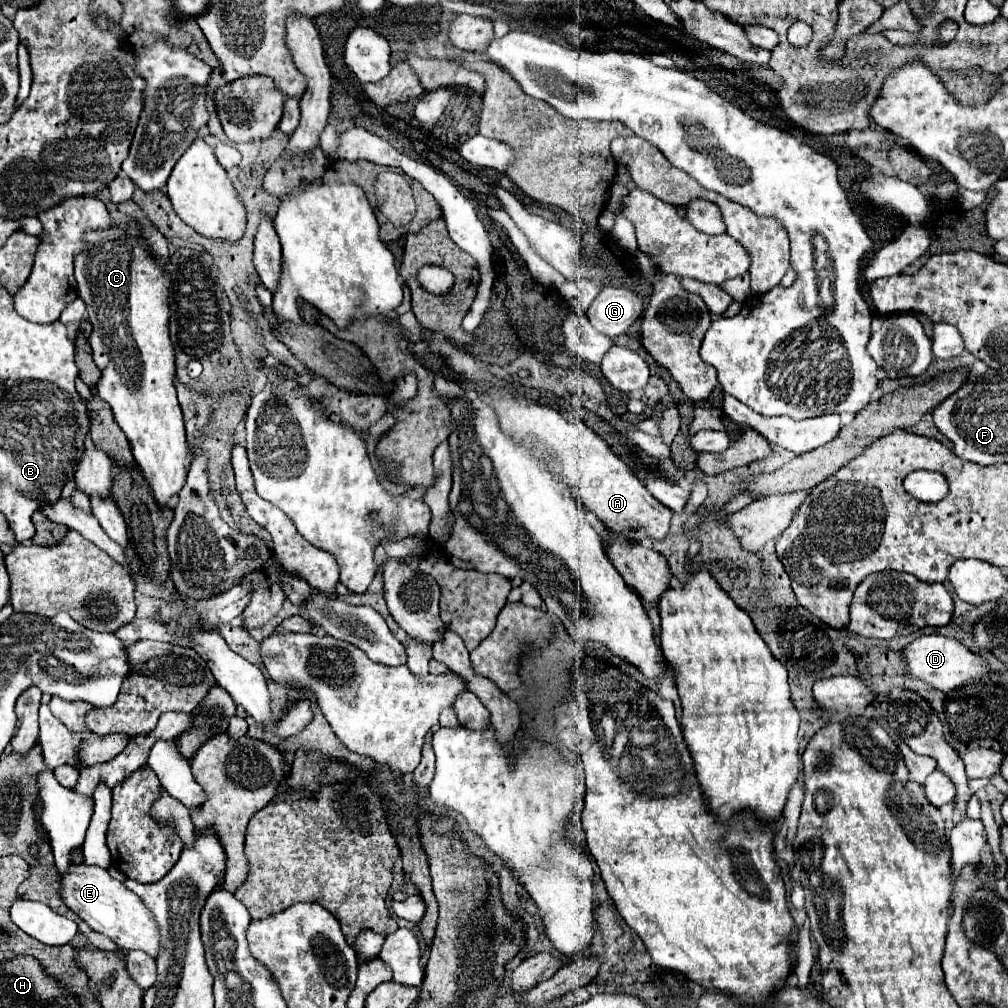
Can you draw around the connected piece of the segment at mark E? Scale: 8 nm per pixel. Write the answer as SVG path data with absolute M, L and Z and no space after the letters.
M71 865L65 875L61 875L61 889L59 895L63 903L79 915L93 931L111 937L121 949L141 949L151 957L159 955L159 927L155 925L147 907L129 891L121 881L115 881L107 869L95 865Z

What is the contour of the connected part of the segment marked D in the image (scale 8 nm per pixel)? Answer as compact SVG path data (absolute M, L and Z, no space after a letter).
M935 633L921 635L913 643L909 643L905 647L905 663L907 663L909 677L921 679L943 693L951 693L951 691L967 685L973 679L985 679L991 673L989 663L981 655L973 653L957 639L951 639L945 635L935 635Z

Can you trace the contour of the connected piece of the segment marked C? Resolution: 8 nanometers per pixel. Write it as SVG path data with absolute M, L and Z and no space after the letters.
M133 221L127 229L121 225L111 225L109 229L89 229L83 235L85 247L75 255L75 279L77 295L87 305L87 315L93 325L89 335L89 345L93 349L93 359L101 371L101 379L95 389L101 399L105 399L119 427L125 431L137 465L143 469L151 491L159 505L167 505L173 495L177 495L187 479L187 441L181 407L177 403L175 391L175 349L169 339L169 283L171 275L167 269L157 265L155 255L149 251L141 239L139 223Z

